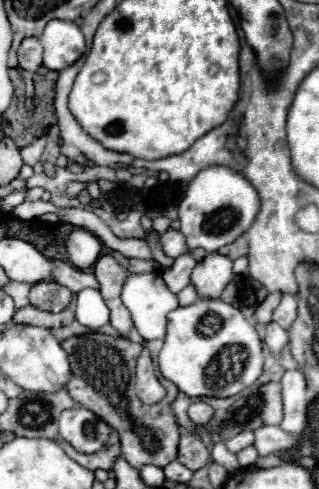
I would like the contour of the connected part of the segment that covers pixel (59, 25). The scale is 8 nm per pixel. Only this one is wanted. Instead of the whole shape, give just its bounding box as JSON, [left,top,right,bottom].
[40,21,84,71]

